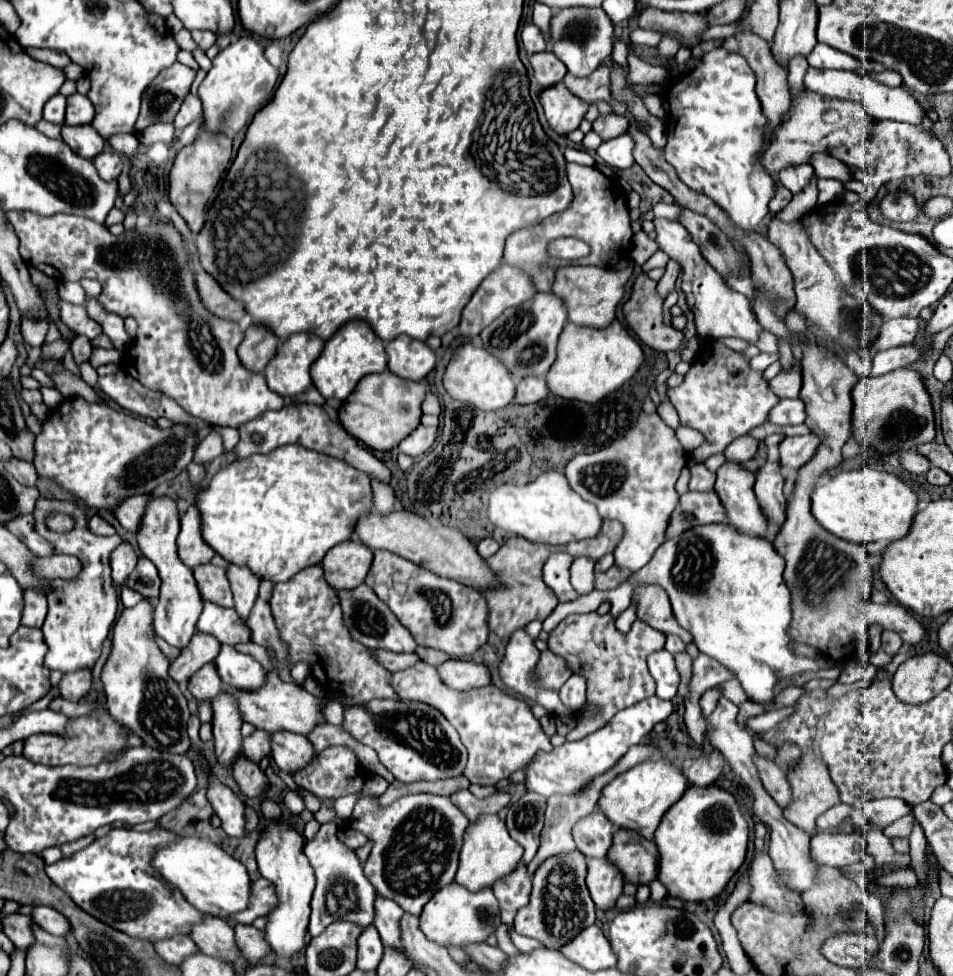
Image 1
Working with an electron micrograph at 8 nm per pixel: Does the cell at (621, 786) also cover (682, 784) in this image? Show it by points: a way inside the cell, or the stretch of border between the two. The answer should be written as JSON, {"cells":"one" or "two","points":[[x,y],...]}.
{"cells":"one","points":[[652,790]]}

